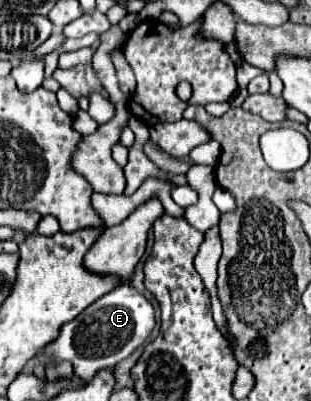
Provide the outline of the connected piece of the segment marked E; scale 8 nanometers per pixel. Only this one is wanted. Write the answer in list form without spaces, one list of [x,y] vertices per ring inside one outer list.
[[[117,285],[111,293],[97,299],[71,323],[61,327],[59,337],[41,349],[41,359],[47,363],[51,357],[69,359],[75,367],[75,375],[91,381],[99,369],[115,367],[119,361],[129,357],[155,327],[155,311],[151,303],[131,285]]]

